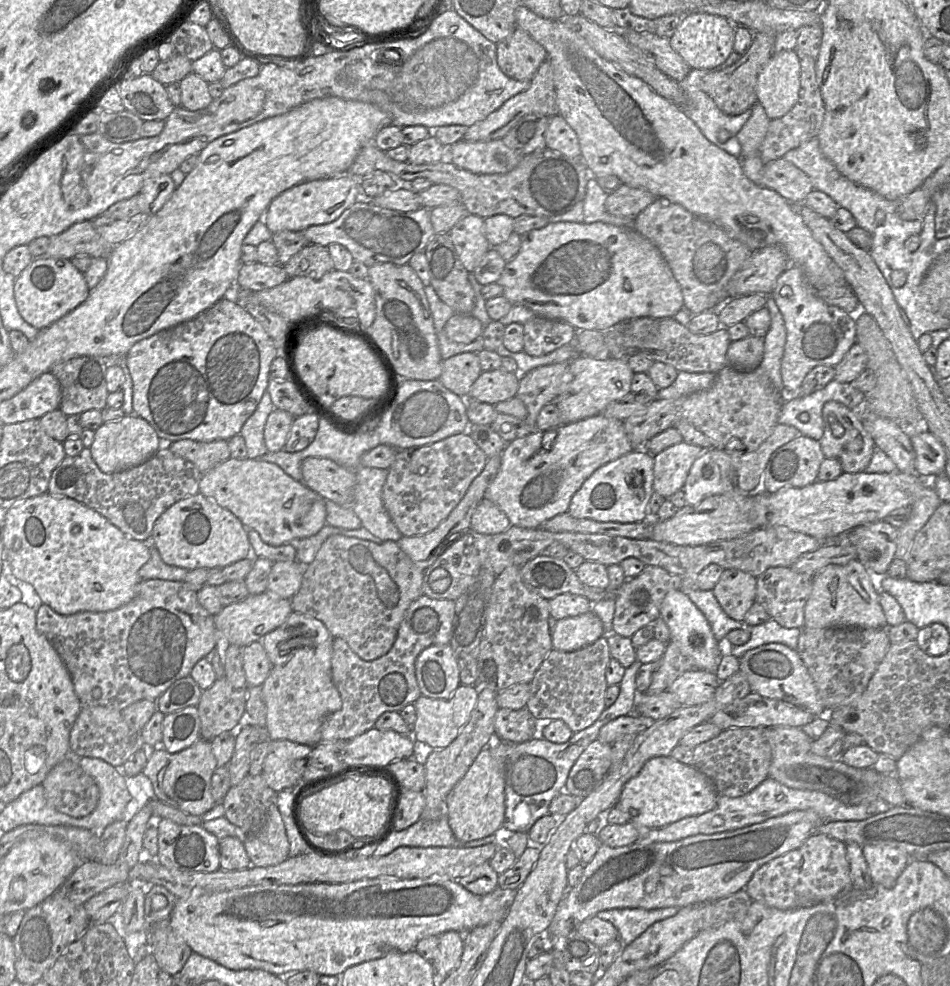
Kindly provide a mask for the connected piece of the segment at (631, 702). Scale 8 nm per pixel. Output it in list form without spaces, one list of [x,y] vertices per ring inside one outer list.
[[[635,661],[626,668],[616,701],[606,707],[591,726],[573,733],[567,742],[553,743],[538,734],[527,742],[509,744],[509,753],[505,758],[505,814],[502,835],[528,833],[539,818],[548,815],[550,802],[564,790],[572,766],[587,746],[598,738],[600,729],[620,716],[634,713],[635,701],[639,695],[636,676],[640,666],[641,663]]]

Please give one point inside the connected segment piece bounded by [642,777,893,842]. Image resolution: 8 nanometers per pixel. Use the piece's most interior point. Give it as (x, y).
(769, 799)

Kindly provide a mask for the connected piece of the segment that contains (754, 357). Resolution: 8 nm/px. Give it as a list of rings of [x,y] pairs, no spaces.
[[[752,335],[731,341],[727,350],[728,365],[739,371],[752,371],[759,367],[764,355],[764,338]]]

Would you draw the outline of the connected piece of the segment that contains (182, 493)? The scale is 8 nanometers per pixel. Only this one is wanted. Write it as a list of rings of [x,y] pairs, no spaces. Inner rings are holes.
[[[164,443],[156,454],[142,465],[111,474],[103,473],[93,460],[90,449],[84,447],[77,456],[66,456],[53,471],[48,493],[74,499],[98,512],[125,535],[134,540],[149,542],[155,522],[165,510],[174,503],[199,493],[200,475],[193,463],[174,454]]]

